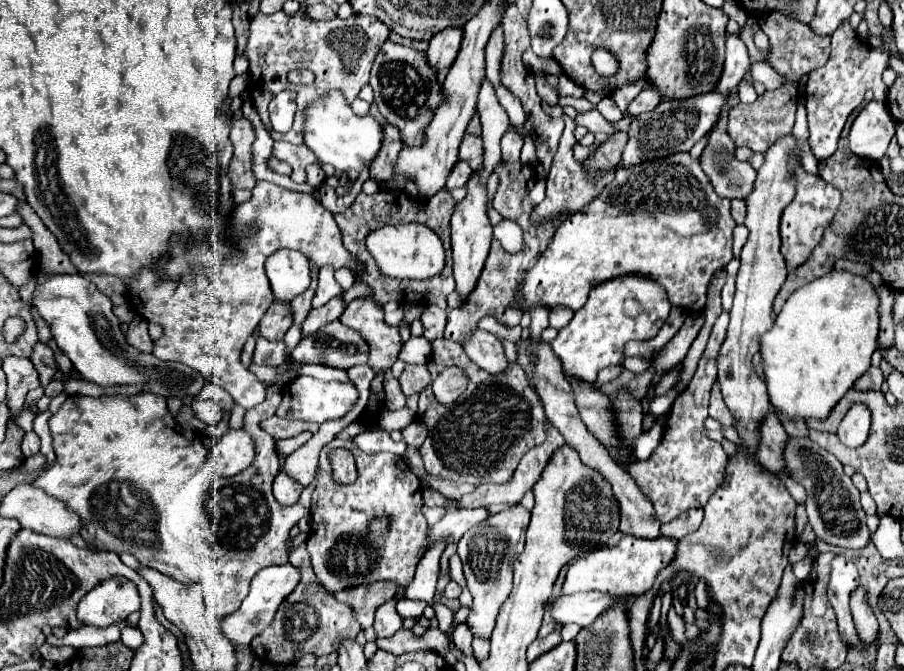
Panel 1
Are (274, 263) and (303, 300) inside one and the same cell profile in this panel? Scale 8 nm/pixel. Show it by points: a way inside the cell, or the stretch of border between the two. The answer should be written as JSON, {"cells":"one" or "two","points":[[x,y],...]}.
{"cells":"two","points":[[289,303],[298,295],[302,295],[302,293],[305,293],[308,290],[308,287],[310,287],[312,282],[311,264]]}

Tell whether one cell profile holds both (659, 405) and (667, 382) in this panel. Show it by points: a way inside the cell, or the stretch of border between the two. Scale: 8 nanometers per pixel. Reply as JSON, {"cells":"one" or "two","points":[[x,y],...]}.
{"cells":"two","points":[[653,396],[659,397],[665,395],[666,393],[668,393],[669,390],[671,390]]}

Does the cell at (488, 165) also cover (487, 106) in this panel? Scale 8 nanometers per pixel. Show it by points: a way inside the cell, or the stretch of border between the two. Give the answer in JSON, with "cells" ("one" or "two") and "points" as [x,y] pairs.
{"cells":"one","points":[[491,136]]}

